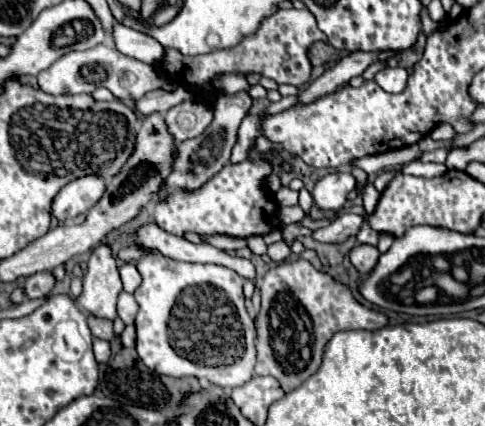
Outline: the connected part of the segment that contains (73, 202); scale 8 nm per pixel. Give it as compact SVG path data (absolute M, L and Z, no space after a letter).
M83 176L65 184L51 202L51 214L65 222L87 212L105 192L105 180L101 176Z

